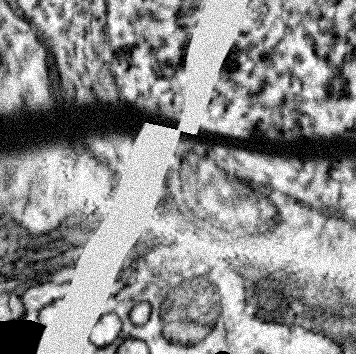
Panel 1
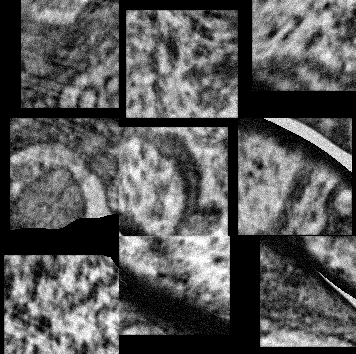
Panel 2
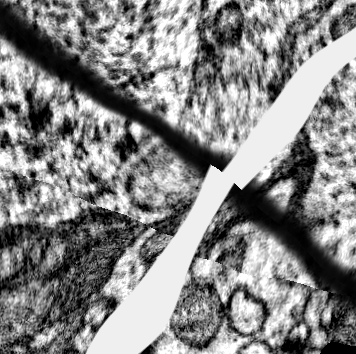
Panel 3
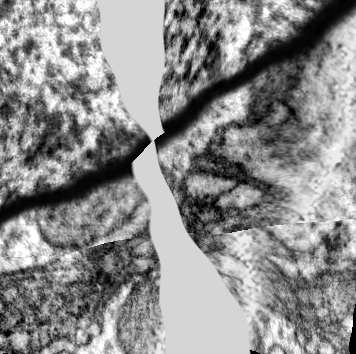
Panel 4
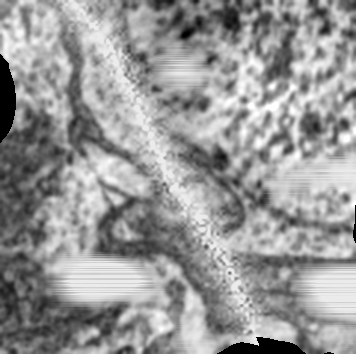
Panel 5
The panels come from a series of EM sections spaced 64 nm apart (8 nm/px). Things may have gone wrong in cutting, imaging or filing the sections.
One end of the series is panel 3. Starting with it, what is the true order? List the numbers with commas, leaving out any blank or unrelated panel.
3, 5, 1, 2, 4

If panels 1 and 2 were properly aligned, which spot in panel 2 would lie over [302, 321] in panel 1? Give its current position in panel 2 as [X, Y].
[314, 321]

